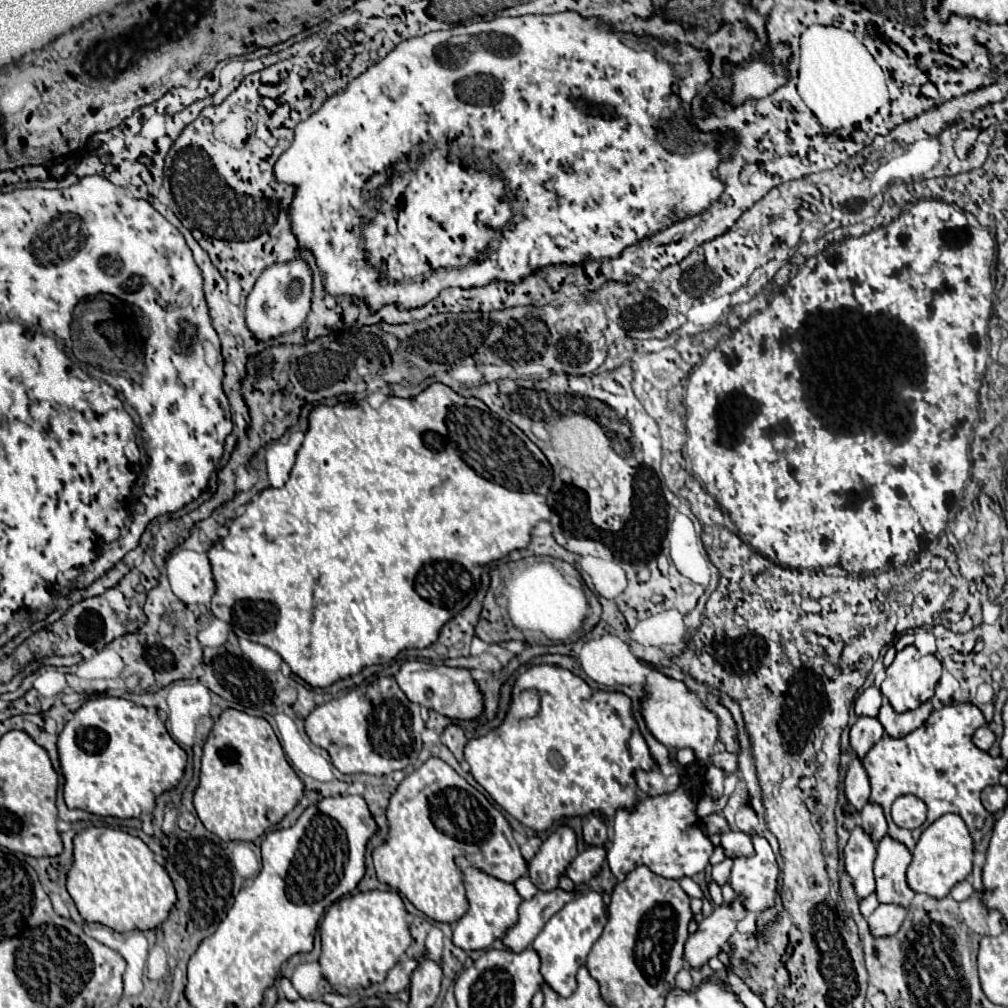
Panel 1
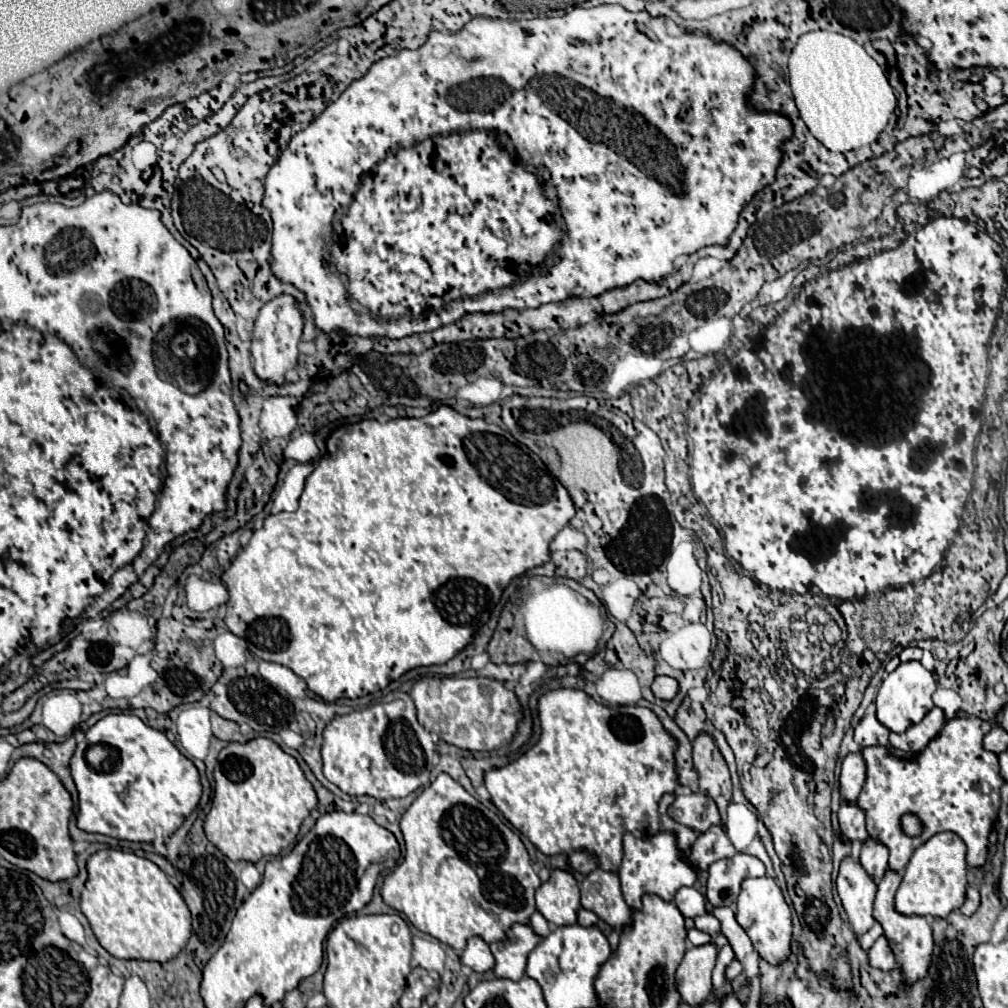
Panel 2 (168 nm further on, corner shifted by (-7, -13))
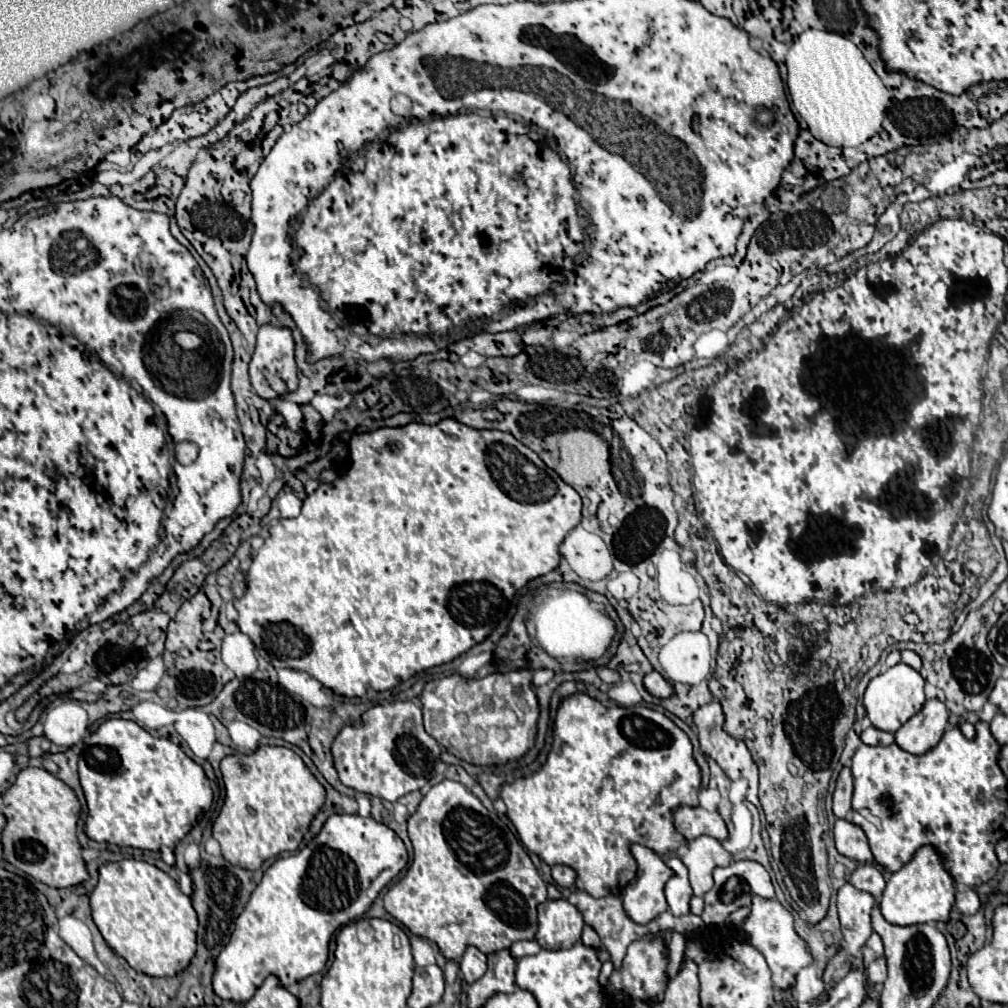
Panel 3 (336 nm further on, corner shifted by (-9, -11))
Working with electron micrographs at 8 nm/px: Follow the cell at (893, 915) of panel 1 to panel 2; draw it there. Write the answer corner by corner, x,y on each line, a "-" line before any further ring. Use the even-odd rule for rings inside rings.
879,937
875,945
869,951
869,963
871,967
877,967
881,971
891,971
895,967
895,957
891,953
891,947
885,937

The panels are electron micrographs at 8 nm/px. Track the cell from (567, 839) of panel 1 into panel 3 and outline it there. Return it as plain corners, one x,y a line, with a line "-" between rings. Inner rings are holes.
549,899
539,905
539,931
535,939
541,947
561,949
561,945
573,945
581,939
583,929
581,911
563,899

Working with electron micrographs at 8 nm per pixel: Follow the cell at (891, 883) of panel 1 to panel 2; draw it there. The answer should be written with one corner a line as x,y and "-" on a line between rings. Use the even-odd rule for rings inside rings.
887,871
885,877
881,879
881,883
877,885
877,897
875,897
875,907
873,907
873,917
881,923
883,927
883,935
887,937
889,941
889,947
895,955
895,961
897,961
897,967
903,975
903,983
905,985
911,985
915,983
915,979
923,979
923,975
927,975
927,967
931,967
931,951
933,951
933,931
931,931
931,925
927,923
925,917
905,917
901,913
895,911
893,907
893,897
895,897
895,891
901,883
901,875
895,873
895,871

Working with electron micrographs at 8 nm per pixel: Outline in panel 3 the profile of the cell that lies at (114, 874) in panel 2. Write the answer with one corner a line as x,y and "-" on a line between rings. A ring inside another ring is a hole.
121,859
99,867
99,881
91,897
93,921
107,945
135,971
151,977
175,975
195,953
197,913
191,899
161,869
139,859

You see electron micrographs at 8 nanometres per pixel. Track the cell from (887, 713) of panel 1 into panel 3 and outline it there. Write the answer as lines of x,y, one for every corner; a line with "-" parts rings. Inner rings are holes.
929,699
923,709
913,715
895,733
895,743
913,755
923,755
933,749
945,733
949,711
939,699

